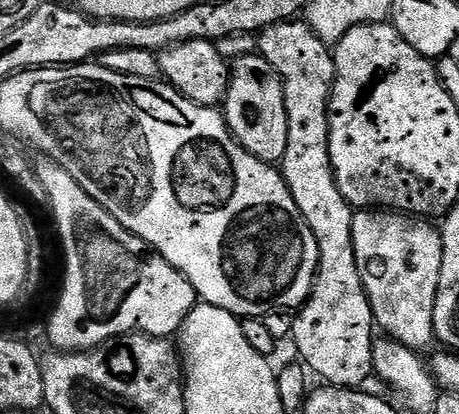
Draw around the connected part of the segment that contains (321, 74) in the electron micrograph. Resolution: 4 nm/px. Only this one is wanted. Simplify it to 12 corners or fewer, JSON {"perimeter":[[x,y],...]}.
{"perimeter":[[305,21],[260,32],[281,78],[279,170],[317,242],[293,315],[328,386],[374,378],[375,322],[354,208],[329,152],[330,44]]}

